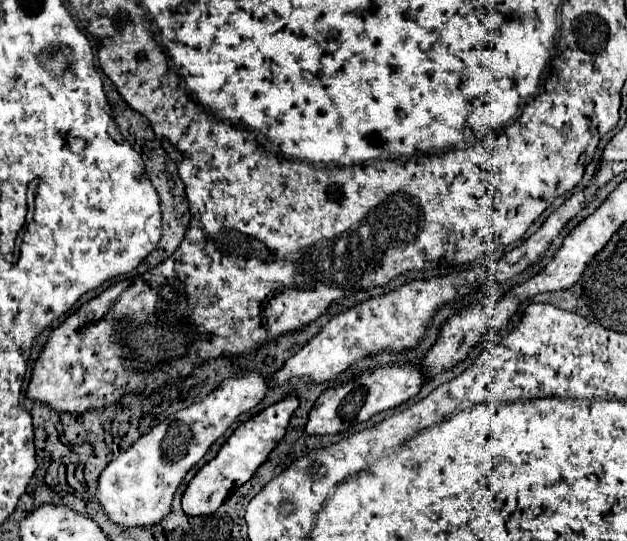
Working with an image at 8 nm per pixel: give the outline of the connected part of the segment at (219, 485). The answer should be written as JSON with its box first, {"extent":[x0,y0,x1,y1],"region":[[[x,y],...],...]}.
{"extent":[182,396,298,516],"region":[[[292,396],[268,406],[248,422],[240,424],[234,430],[234,434],[224,442],[224,446],[218,450],[218,454],[190,480],[182,496],[182,510],[188,516],[208,516],[216,512],[222,506],[222,502],[226,502],[234,494],[234,490],[238,490],[244,482],[248,482],[254,476],[254,472],[264,464],[264,460],[274,450],[278,440],[282,440],[288,420],[296,408],[298,400]]]}

